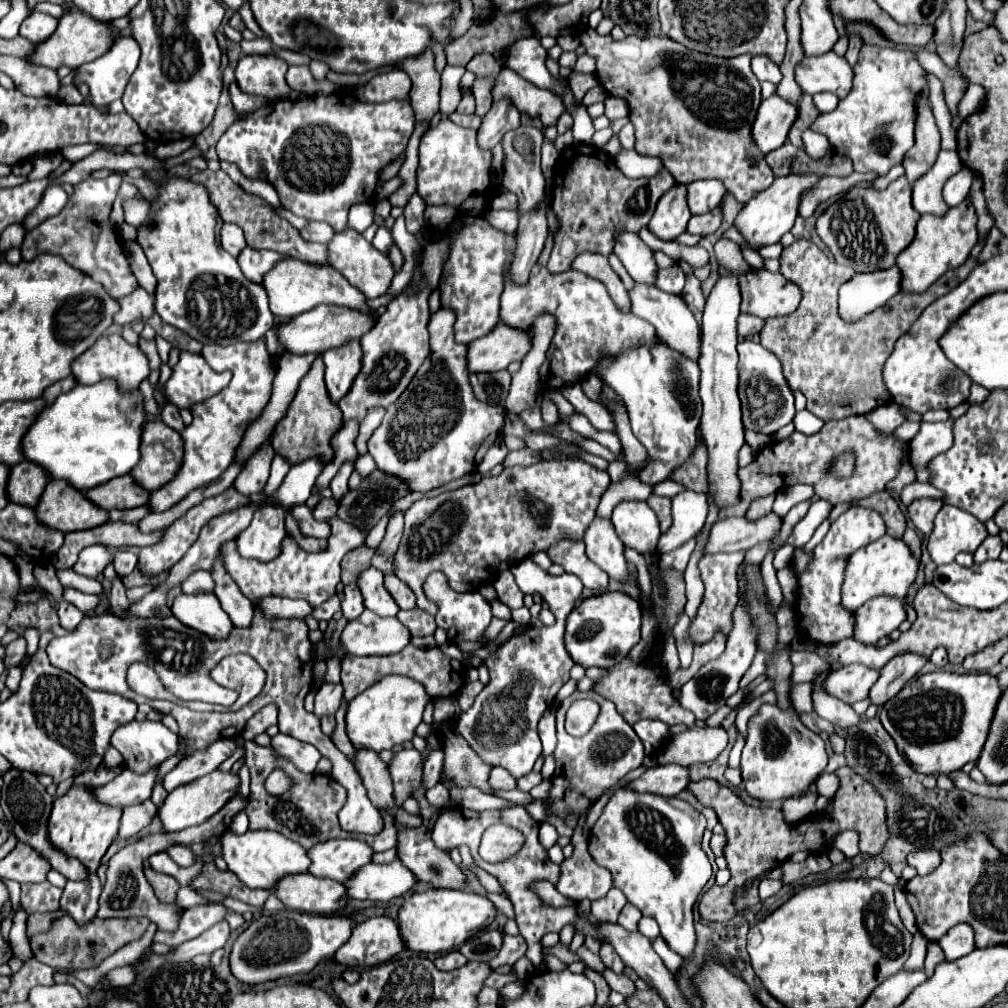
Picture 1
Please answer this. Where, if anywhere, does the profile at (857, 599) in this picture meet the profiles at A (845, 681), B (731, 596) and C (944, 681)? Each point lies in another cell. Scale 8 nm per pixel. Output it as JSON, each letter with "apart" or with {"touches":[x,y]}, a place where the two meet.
{"A":"apart","B":"apart","C":"apart"}

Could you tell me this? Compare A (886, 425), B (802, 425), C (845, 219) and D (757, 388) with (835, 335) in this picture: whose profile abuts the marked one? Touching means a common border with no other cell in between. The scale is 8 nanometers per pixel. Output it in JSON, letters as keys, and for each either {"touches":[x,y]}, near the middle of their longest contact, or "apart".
{"A":{"touches":[875,407]},"B":{"touches":[815,415]},"C":{"touches":[845,265]},"D":{"touches":[780,364]}}

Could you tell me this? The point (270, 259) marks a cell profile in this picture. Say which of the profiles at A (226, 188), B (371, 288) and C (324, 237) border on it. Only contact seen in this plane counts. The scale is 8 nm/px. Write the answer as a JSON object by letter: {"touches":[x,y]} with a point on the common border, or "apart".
{"A":{"touches":[270,250]},"B":"apart","C":"apart"}

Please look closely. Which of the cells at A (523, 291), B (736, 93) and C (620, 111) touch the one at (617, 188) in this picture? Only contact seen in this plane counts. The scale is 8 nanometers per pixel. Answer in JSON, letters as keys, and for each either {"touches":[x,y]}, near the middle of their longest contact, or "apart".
{"A":{"touches":[556,273]},"B":{"touches":[671,175]},"C":"apart"}

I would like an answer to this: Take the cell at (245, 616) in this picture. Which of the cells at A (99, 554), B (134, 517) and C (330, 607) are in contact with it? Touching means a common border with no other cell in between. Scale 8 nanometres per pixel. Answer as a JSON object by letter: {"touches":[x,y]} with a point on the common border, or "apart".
{"A":"apart","B":"apart","C":"apart"}

